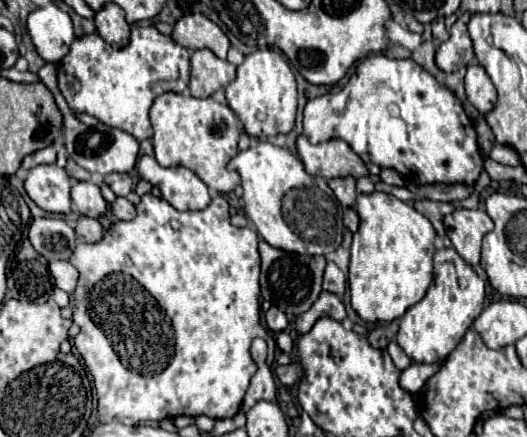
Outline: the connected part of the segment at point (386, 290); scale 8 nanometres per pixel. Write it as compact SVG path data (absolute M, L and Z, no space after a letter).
M361 194L355 208L361 222L351 244L347 278L351 306L365 322L391 322L417 304L433 282L435 230L423 214L391 194Z

